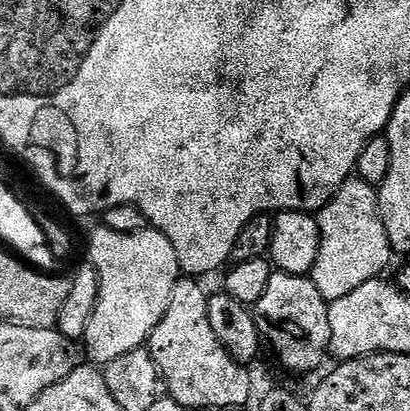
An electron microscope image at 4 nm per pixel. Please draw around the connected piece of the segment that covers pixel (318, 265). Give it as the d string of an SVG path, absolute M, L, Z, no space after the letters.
M353 177L319 211L320 247L311 272L312 283L326 301L342 300L371 278L381 277L394 259L394 251L380 219L380 200L377 187Z

